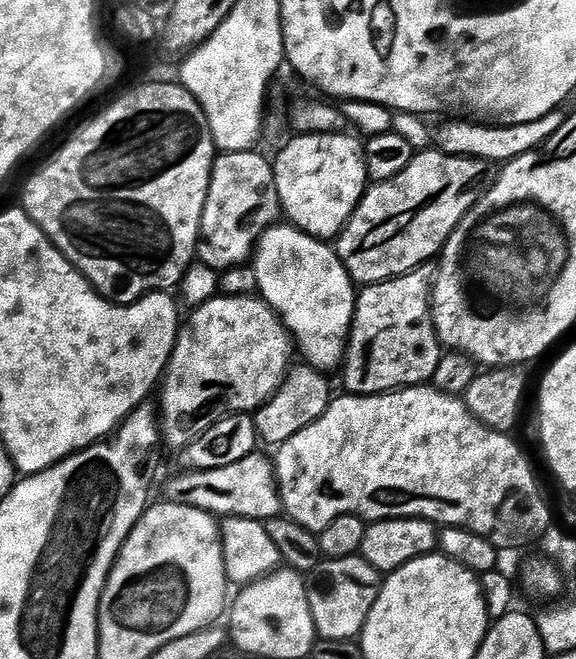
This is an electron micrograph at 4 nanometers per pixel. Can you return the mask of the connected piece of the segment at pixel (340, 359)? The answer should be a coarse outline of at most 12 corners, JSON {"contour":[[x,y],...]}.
{"contour":[[291,222],[258,241],[259,295],[296,324],[303,363],[343,365],[357,285]]}

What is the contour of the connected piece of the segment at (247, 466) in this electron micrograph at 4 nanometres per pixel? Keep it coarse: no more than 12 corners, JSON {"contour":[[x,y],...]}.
{"contour":[[246,456],[171,478],[169,497],[267,522],[282,512],[273,461]]}

